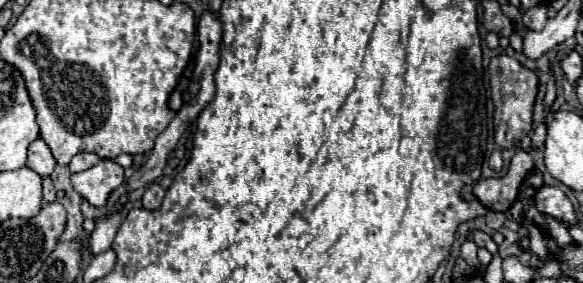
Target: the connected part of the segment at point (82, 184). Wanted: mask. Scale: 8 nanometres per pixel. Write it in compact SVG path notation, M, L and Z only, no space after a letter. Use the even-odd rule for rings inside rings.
M103 159L95 167L71 175L71 183L75 191L93 207L105 207L109 195L125 183L125 175L117 163Z

